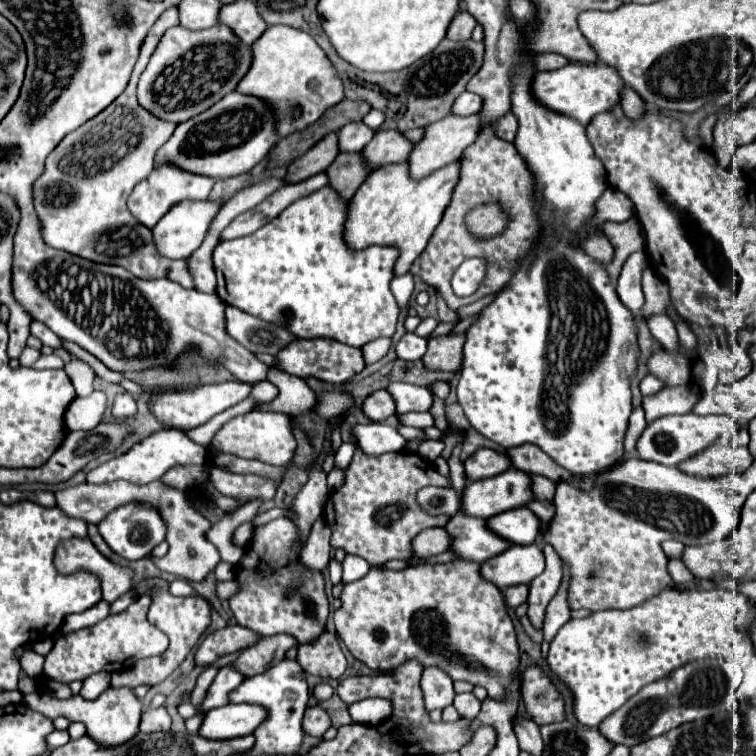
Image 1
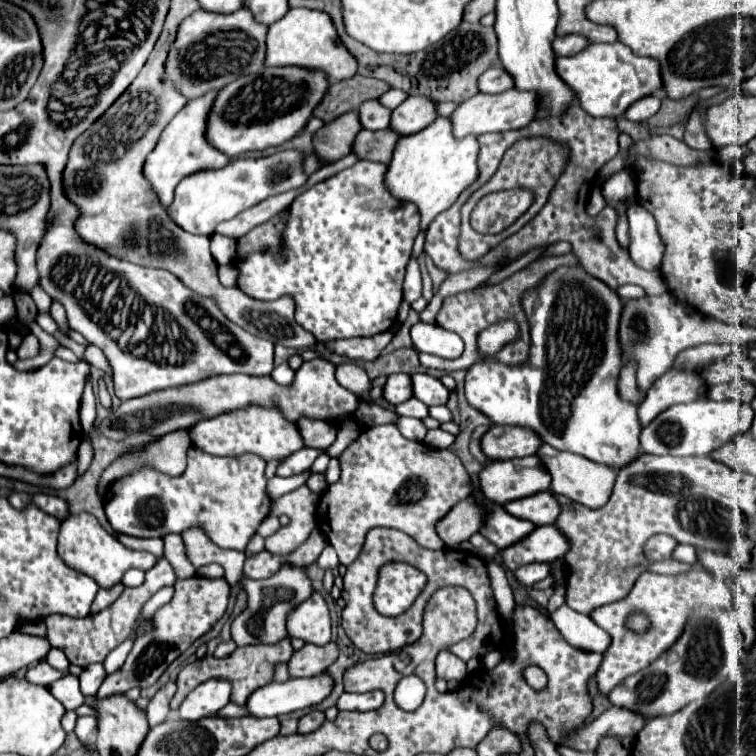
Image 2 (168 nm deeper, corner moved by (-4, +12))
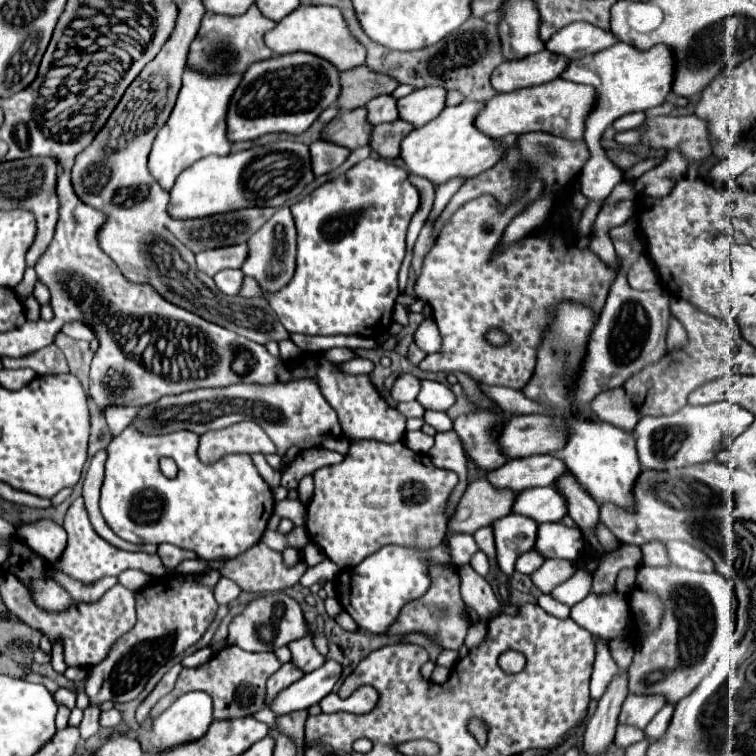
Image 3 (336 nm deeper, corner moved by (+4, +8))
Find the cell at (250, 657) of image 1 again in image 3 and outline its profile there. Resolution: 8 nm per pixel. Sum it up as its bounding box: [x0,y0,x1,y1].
[151,646,281,720]

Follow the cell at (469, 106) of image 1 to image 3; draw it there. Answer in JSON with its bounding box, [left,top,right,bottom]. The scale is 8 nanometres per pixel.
[491,50,569,92]

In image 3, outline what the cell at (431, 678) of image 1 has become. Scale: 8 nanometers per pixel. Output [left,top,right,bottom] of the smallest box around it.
[437,650,459,668]

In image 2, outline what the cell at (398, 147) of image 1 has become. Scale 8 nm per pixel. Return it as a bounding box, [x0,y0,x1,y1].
[389,96,435,136]

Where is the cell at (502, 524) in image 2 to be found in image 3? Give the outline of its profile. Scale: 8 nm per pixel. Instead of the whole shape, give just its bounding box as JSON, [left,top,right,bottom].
[493,514,539,576]

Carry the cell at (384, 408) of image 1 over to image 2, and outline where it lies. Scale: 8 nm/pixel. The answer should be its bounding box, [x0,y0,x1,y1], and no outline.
[383,374,413,404]

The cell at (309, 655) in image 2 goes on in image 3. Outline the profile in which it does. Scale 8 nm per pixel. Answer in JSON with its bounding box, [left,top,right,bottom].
[265,662,303,706]

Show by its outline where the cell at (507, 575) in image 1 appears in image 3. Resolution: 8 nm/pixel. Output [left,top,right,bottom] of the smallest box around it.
[535,522,583,562]

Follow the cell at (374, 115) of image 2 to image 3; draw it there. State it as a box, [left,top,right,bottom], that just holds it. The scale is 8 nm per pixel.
[367,94,399,126]

